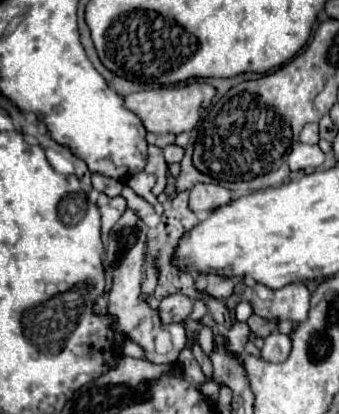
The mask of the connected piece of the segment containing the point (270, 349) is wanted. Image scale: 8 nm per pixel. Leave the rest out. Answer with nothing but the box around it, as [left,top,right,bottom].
[261,331,291,363]

